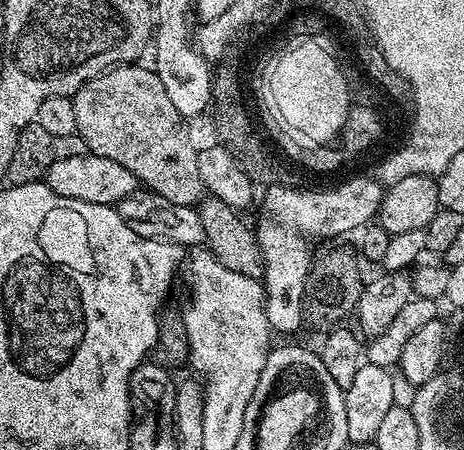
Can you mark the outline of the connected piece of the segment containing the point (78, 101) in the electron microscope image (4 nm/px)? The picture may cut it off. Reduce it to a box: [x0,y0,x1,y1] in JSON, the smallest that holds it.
[72,62,205,206]

